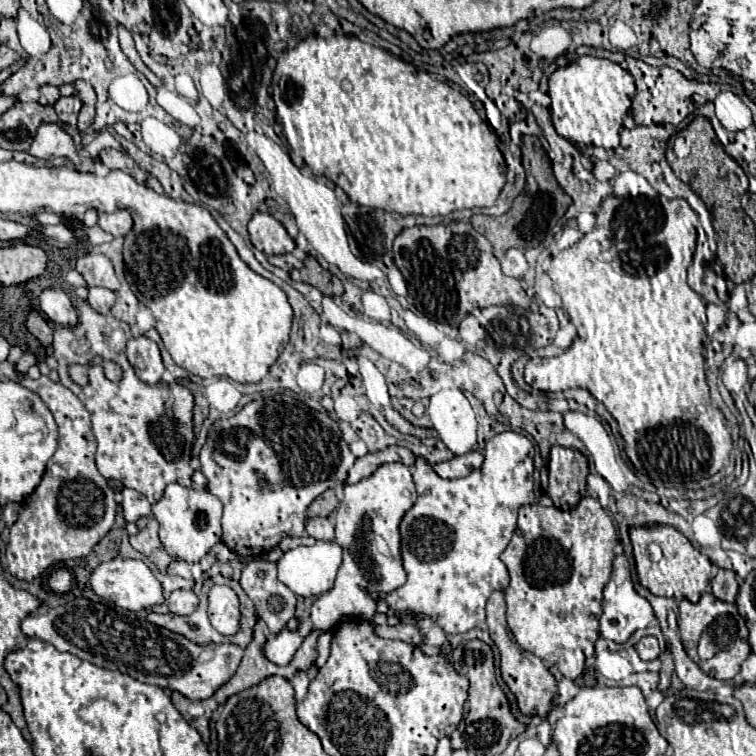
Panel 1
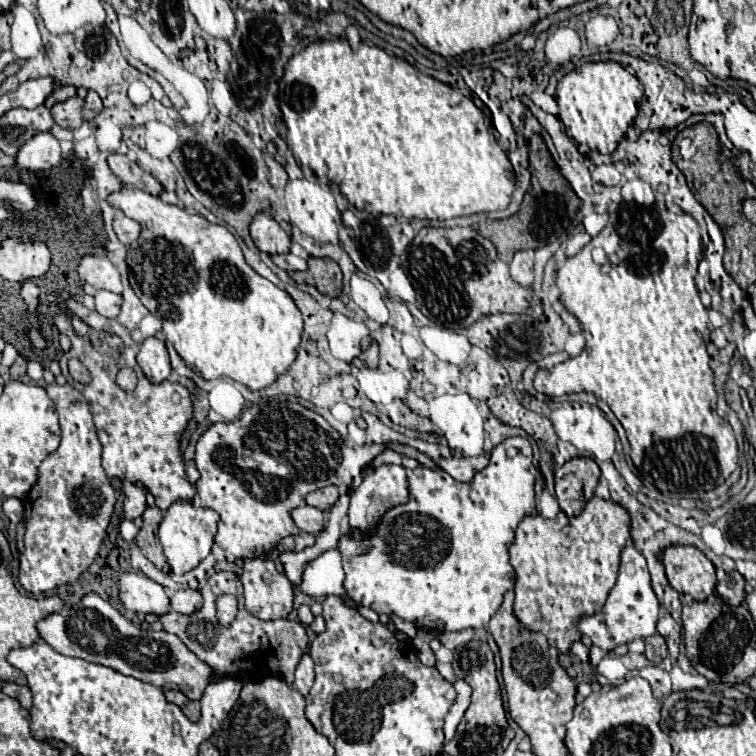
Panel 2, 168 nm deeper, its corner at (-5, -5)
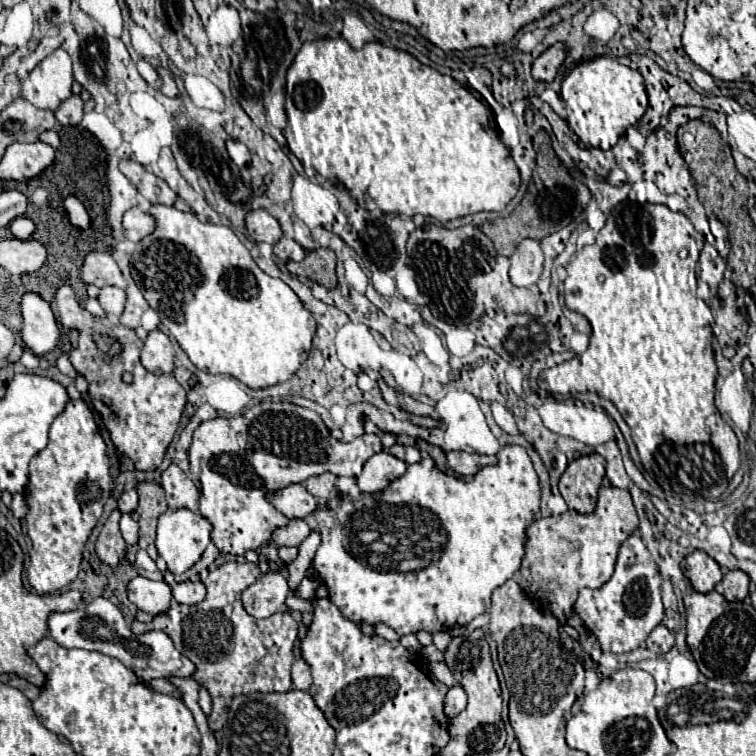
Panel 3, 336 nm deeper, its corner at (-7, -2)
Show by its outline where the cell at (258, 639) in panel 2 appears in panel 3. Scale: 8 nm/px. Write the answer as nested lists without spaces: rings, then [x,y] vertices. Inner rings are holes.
[[[225,562],[211,570],[205,578],[207,598],[199,604],[187,606],[173,602],[171,608],[151,622],[133,622],[131,630],[143,634],[149,630],[163,630],[175,648],[195,664],[193,680],[207,688],[213,698],[213,712],[209,728],[221,730],[227,722],[227,708],[237,694],[251,692],[289,692],[291,664],[295,660],[293,646],[297,640],[297,622],[289,612],[277,612],[269,618],[255,620],[241,604],[241,592],[261,578],[259,566],[251,562]]]

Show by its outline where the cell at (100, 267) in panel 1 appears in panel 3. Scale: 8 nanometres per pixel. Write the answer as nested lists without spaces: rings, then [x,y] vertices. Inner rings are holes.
[[[91,252],[83,262],[83,282],[93,284],[97,288],[103,286],[119,286],[127,288],[127,282],[109,252]]]

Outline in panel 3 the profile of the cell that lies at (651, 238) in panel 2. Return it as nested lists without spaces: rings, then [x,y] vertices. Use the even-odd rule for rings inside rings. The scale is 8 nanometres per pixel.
[[[621,202],[617,204],[605,226],[601,228],[601,232],[597,234],[597,240],[593,246],[585,246],[581,252],[575,254],[575,260],[571,264],[567,264],[567,280],[565,280],[565,292],[563,292],[563,298],[565,298],[565,306],[569,310],[575,310],[579,314],[583,314],[591,326],[593,326],[593,332],[591,332],[591,342],[589,342],[589,348],[567,360],[567,362],[561,362],[549,370],[543,370],[539,374],[539,388],[547,390],[549,394],[567,394],[567,392],[597,392],[601,398],[607,398],[615,404],[615,408],[621,412],[623,420],[629,424],[631,428],[631,436],[633,436],[633,442],[639,450],[639,456],[641,456],[641,464],[645,466],[647,474],[663,488],[663,492],[667,496],[671,494],[677,494],[677,496],[689,496],[689,498],[705,498],[705,500],[711,500],[711,498],[719,498],[725,490],[727,490],[727,484],[729,480],[733,478],[733,474],[739,470],[739,444],[737,444],[737,436],[735,432],[731,430],[731,426],[727,426],[719,414],[719,410],[715,408],[715,402],[713,402],[713,394],[715,394],[715,378],[717,378],[717,366],[715,366],[715,358],[713,358],[713,330],[711,330],[711,322],[713,322],[713,314],[711,314],[711,308],[701,300],[697,298],[695,294],[695,288],[697,288],[697,272],[695,272],[695,266],[697,266],[697,260],[699,260],[699,250],[703,248],[703,242],[705,242],[705,236],[701,232],[697,232],[691,224],[691,220],[681,214],[681,212],[671,212],[665,204],[637,204],[637,202]]]

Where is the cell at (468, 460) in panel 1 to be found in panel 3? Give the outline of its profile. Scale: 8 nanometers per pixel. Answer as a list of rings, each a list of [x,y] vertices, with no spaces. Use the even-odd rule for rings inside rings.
[[[453,450],[453,452],[447,452],[447,462],[457,474],[471,476],[471,474],[477,474],[485,466],[497,464],[497,458],[495,456],[483,456],[483,454],[469,454],[463,450]]]

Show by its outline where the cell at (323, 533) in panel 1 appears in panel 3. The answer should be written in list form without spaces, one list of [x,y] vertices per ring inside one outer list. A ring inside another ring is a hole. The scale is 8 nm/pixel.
[[[289,484],[279,490],[271,490],[267,500],[287,518],[307,518],[317,508],[315,496],[311,496],[303,484]]]

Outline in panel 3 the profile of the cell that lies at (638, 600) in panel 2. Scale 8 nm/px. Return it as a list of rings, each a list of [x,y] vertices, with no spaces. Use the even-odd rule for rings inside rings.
[[[631,534],[619,548],[615,572],[601,588],[581,588],[575,610],[599,640],[603,652],[625,654],[645,642],[649,632],[663,620],[661,604],[661,574],[647,546],[637,534]]]

